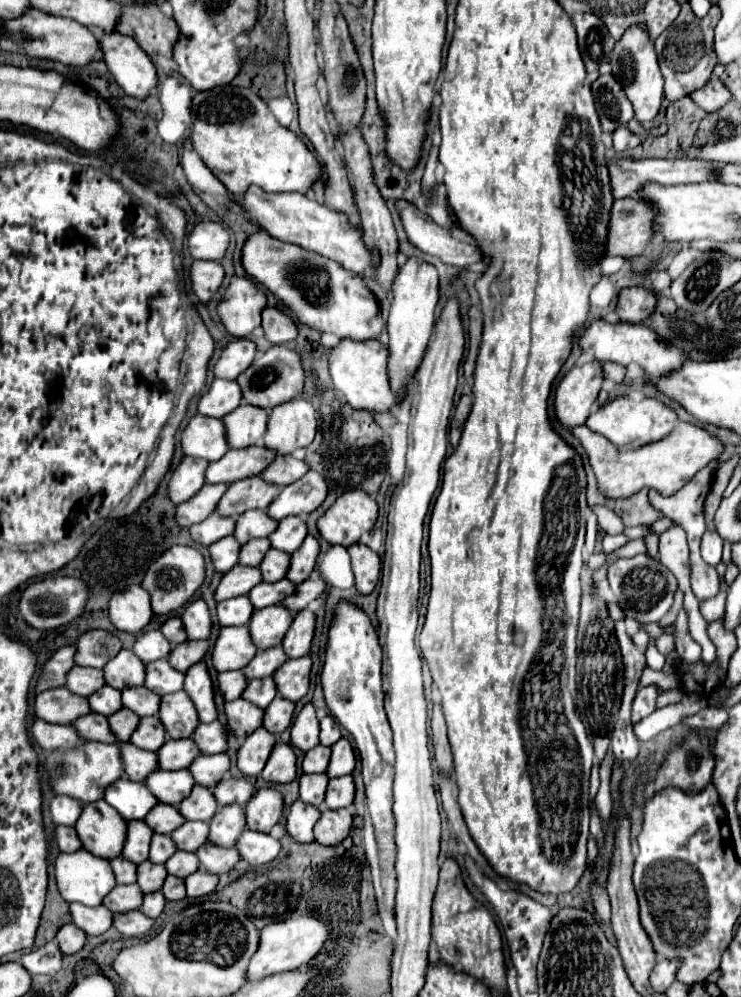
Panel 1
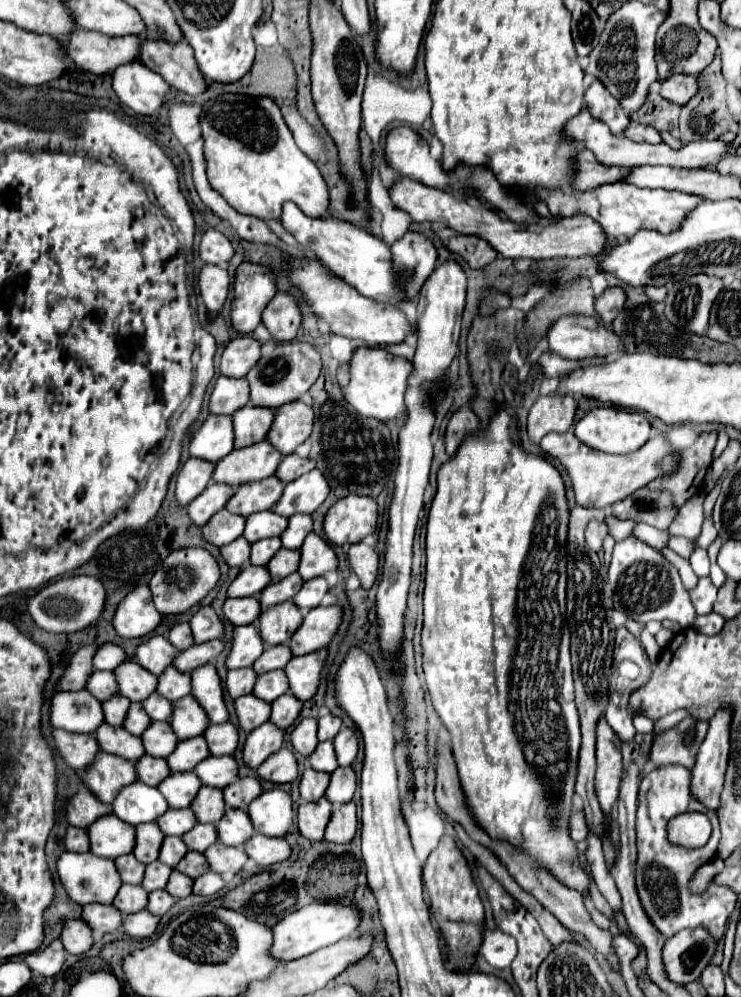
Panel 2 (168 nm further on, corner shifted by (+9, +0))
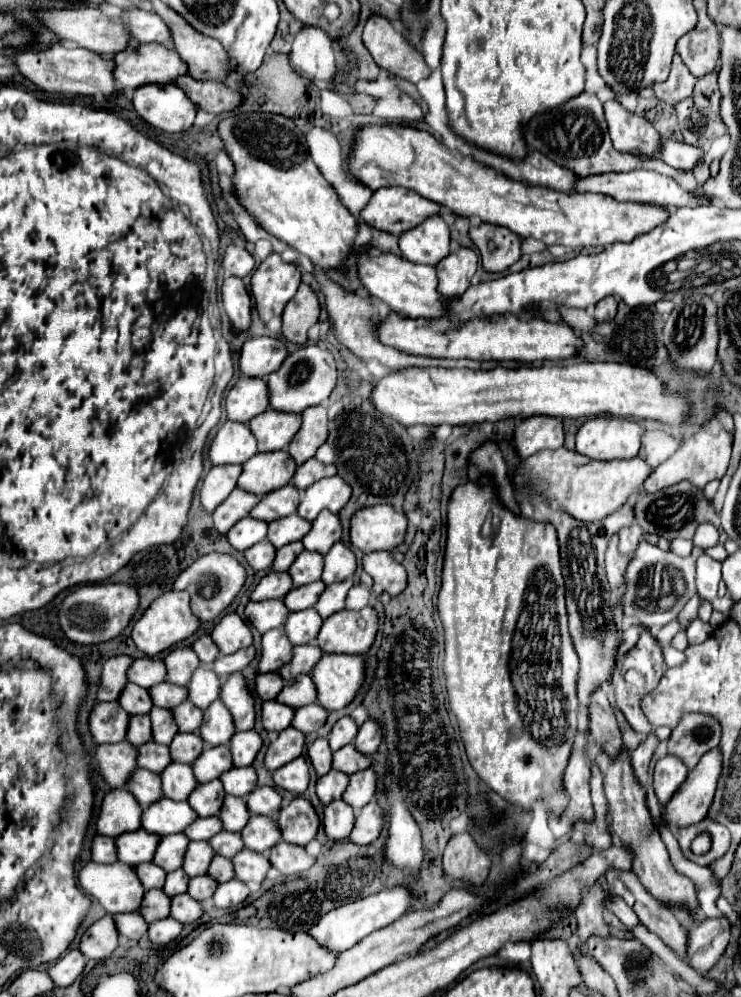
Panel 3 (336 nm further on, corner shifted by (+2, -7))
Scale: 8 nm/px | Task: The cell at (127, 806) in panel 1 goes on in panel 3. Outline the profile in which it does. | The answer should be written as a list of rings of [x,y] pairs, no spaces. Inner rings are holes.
[[[160,799],[158,803],[152,803],[148,809],[144,809],[142,827],[156,835],[182,833],[196,817],[198,813],[188,803]]]

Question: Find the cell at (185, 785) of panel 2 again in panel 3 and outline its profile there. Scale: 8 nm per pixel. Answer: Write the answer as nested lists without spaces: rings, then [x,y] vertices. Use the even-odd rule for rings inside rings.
[[[214,779],[210,783],[198,785],[188,803],[194,807],[198,817],[212,817],[218,815],[218,809],[222,809],[222,797],[226,797],[226,791],[222,789],[222,781]]]

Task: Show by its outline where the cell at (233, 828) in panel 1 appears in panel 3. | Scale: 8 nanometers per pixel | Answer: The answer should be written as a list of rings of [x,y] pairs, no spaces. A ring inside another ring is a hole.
[[[252,815],[248,825],[242,829],[242,839],[248,849],[268,853],[282,839],[282,833],[278,829],[276,819],[264,815]]]

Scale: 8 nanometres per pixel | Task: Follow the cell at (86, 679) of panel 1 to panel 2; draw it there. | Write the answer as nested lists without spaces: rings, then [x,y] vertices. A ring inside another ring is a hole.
[[[93,672],[87,678],[85,690],[89,690],[89,694],[95,694],[95,698],[99,700],[107,700],[117,692],[117,684],[115,684],[115,676],[113,672]]]

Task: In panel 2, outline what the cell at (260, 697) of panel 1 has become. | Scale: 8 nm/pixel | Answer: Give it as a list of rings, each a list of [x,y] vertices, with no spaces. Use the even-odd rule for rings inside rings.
[[[271,670],[267,674],[261,674],[257,676],[257,682],[255,682],[255,690],[253,694],[261,700],[267,700],[267,702],[273,702],[275,698],[279,698],[281,694],[287,692],[287,676],[283,670]]]

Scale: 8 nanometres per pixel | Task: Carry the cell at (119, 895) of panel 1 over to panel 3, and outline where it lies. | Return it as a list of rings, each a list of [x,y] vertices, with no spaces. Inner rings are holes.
[[[150,889],[144,895],[140,913],[146,917],[146,921],[158,921],[158,919],[166,919],[170,915],[170,897],[166,897],[166,893],[162,889]]]

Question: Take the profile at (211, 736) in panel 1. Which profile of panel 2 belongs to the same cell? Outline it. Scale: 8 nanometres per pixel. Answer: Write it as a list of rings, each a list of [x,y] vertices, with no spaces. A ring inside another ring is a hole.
[[[223,722],[223,724],[209,726],[203,732],[203,738],[207,740],[209,752],[213,756],[233,754],[233,750],[237,748],[237,728],[231,722]]]

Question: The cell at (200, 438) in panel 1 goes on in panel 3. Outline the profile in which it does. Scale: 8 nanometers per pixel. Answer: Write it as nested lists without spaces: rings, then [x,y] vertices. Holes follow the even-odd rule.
[[[226,421],[210,445],[212,465],[246,463],[256,453],[258,453],[256,439],[246,423]]]

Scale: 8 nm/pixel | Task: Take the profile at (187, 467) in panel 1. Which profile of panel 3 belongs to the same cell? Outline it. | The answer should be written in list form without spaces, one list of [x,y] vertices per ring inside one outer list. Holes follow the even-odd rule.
[[[218,465],[210,469],[200,489],[200,499],[206,511],[214,511],[236,489],[240,473],[242,465]]]

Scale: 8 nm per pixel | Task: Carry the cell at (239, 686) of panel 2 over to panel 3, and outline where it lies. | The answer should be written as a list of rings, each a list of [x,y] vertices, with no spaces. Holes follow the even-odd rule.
[[[260,673],[256,677],[256,693],[264,699],[264,701],[270,701],[270,699],[276,699],[278,693],[282,691],[284,687],[284,681],[280,677],[280,673]]]

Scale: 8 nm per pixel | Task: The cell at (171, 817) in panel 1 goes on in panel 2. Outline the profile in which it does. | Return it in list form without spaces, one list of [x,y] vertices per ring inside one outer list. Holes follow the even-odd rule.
[[[185,808],[185,810],[167,810],[167,814],[163,814],[163,818],[157,820],[157,824],[161,826],[165,836],[181,836],[187,830],[191,830],[191,826],[197,824],[195,814]]]

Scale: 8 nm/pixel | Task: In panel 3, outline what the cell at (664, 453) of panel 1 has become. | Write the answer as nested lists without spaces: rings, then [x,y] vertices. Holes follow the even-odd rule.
[[[560,447],[556,451],[540,451],[530,459],[522,459],[514,471],[512,483],[518,487],[532,487],[534,491],[542,493],[550,505],[556,501],[558,509],[566,511],[574,519],[592,523],[602,521],[614,513],[618,505],[624,505],[628,497],[638,491],[650,471],[652,467],[640,457],[624,461],[592,461],[584,455]]]

